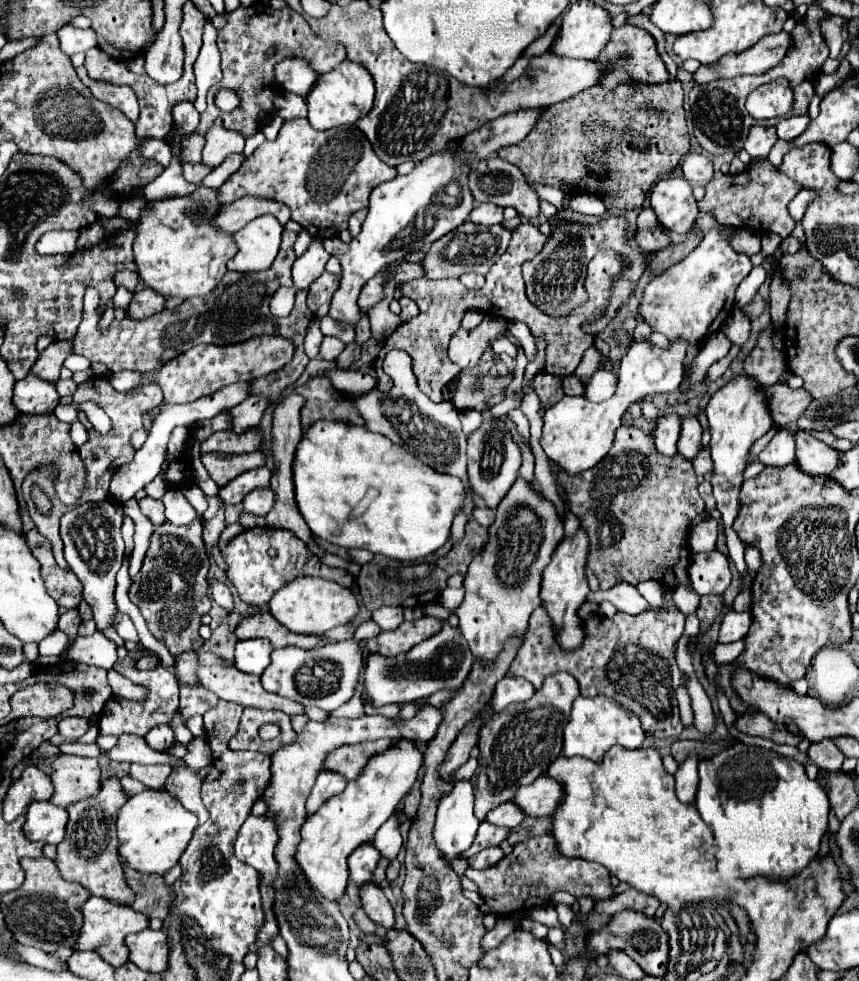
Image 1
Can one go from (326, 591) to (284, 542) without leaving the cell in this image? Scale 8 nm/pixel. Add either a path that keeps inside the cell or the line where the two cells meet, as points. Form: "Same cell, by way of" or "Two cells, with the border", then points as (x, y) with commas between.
Two cells, with the border (267, 609), (269, 600), (287, 582), (301, 576), (325, 578), (325, 580), (332, 580), (337, 582), (337, 584), (341, 584), (341, 586), (352, 588)

